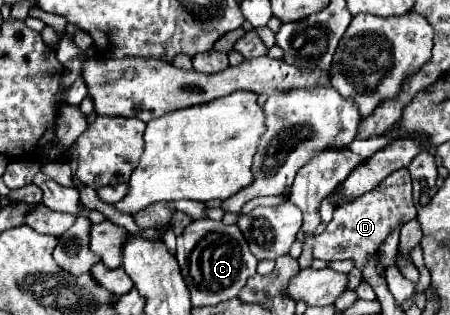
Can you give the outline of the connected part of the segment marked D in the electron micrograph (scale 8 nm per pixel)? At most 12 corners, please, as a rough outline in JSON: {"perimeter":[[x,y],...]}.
{"perimeter":[[408,168],[334,210],[316,260],[362,270],[414,220]]}

